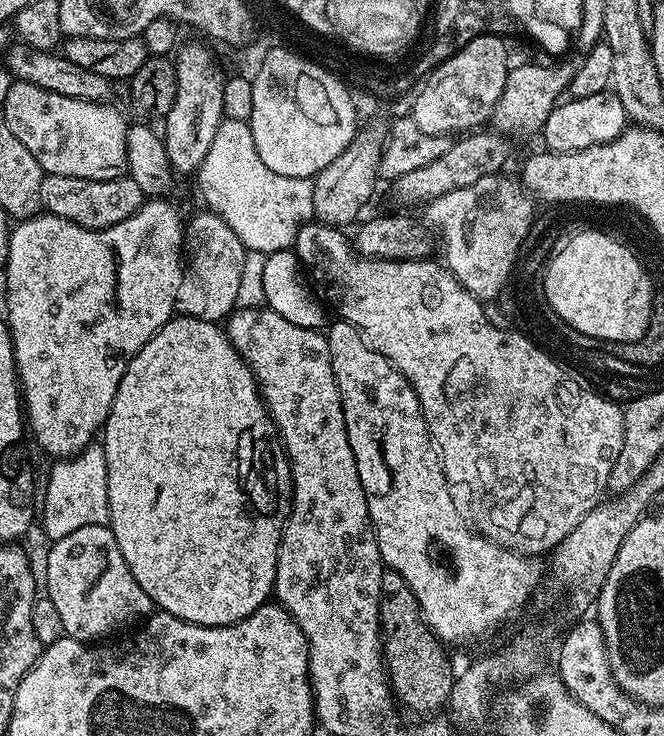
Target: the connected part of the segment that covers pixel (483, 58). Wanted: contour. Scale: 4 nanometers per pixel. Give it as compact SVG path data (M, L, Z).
M500 34L474 38L424 77L415 93L410 118L418 122L418 127L426 130L426 134L467 134L489 123L492 111L502 98L510 67L508 48L503 38L496 35Z

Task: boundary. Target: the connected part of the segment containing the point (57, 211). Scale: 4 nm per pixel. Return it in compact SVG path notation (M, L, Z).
M127 174L119 176L116 180L91 180L90 178L45 175L42 182L42 198L40 202L51 215L66 218L83 228L109 228L134 215L144 205L145 199L144 192L138 190L138 182L134 182L131 176Z

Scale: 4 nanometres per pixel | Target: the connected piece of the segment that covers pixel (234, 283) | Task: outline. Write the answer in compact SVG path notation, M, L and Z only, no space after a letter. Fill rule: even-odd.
M203 211L186 224L186 248L189 253L192 251L192 261L189 264L187 261L174 308L181 316L220 322L231 316L237 307L236 299L239 298L240 287L244 284L246 249L238 234L234 234L230 226L226 226L218 213Z

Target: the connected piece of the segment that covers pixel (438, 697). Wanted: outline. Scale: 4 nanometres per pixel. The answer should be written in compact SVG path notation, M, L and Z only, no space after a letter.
M391 570L381 571L380 574L380 639L384 645L384 666L388 670L388 683L392 685L392 695L401 705L405 704L412 712L417 712L417 717L428 718L445 707L448 696L452 693L454 671L448 661L445 645L441 644L420 613L418 598L414 598L414 590L406 586L406 578L402 574Z

